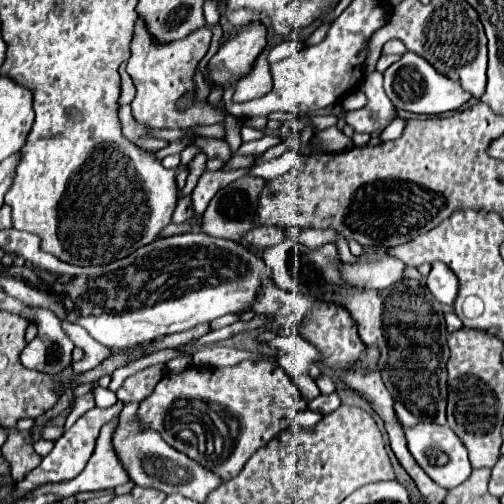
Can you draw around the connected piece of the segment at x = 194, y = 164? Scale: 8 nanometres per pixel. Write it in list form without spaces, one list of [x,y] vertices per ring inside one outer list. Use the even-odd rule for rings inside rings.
[[[199,152],[187,166],[189,166],[189,176],[187,176],[187,184],[185,184],[185,188],[179,192],[179,196],[185,196],[185,194],[189,194],[193,188],[195,188],[195,184],[197,184],[197,180],[199,180],[199,176],[203,174],[203,168],[205,168],[205,162],[207,162],[207,156],[205,156],[205,152]]]

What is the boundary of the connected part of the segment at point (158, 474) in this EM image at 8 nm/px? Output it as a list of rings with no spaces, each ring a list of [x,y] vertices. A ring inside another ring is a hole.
[[[139,402],[125,404],[113,434],[113,448],[125,472],[129,474],[129,478],[143,488],[157,488],[165,494],[181,494],[195,502],[203,502],[205,496],[221,484],[221,478],[205,470],[201,464],[191,460],[189,456],[177,452],[173,446],[169,446],[161,438],[159,432],[151,432],[151,428],[137,428],[137,408],[139,408]]]

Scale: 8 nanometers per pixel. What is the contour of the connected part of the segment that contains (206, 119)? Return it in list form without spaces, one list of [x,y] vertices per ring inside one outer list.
[[[137,18],[135,22],[135,32],[133,32],[133,40],[131,40],[131,58],[127,62],[127,72],[137,88],[137,94],[131,102],[131,110],[133,110],[133,118],[137,124],[143,124],[143,126],[151,126],[151,128],[189,128],[189,126],[197,126],[197,124],[219,124],[223,120],[223,114],[221,110],[213,108],[209,102],[195,102],[193,98],[193,104],[191,108],[183,110],[183,112],[177,112],[175,108],[175,102],[177,98],[181,98],[189,88],[193,90],[193,72],[195,72],[195,66],[199,64],[199,60],[207,54],[209,50],[209,42],[211,42],[211,30],[209,28],[197,28],[197,32],[191,32],[189,36],[181,38],[181,40],[175,40],[175,42],[169,42],[169,44],[163,44],[163,42],[157,42],[153,40],[153,34],[147,30],[147,24]]]

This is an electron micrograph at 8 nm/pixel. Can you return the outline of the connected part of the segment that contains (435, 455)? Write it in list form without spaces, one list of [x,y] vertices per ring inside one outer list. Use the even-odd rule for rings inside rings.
[[[421,422],[415,428],[405,428],[405,436],[407,436],[409,452],[413,454],[417,464],[441,488],[451,490],[451,488],[459,486],[463,480],[469,478],[471,462],[467,458],[467,450],[461,444],[461,440],[457,438],[457,434],[451,432],[449,426],[439,426],[439,424],[433,424],[433,422]]]

